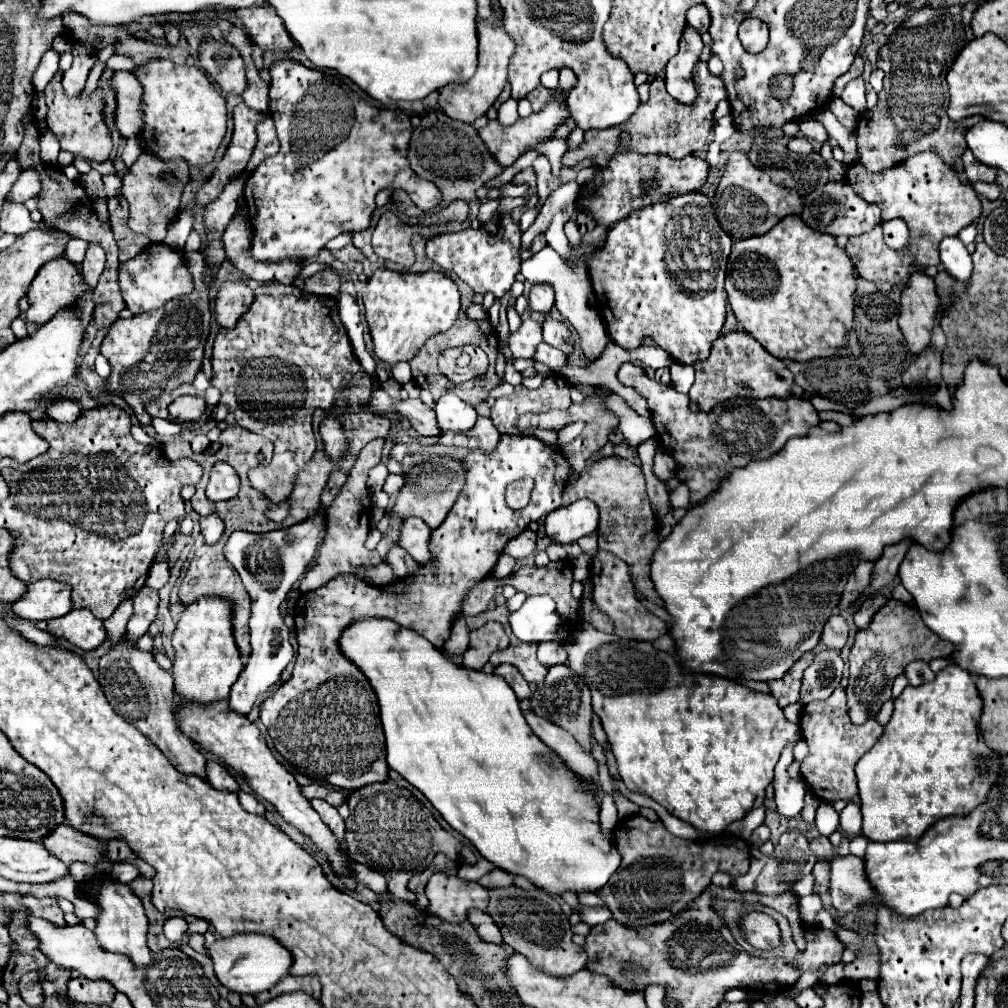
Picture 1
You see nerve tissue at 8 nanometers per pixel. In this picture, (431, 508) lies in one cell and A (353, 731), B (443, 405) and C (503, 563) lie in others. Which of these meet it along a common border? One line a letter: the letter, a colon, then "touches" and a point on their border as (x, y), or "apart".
A: touches (457, 496)
B: apart
C: apart

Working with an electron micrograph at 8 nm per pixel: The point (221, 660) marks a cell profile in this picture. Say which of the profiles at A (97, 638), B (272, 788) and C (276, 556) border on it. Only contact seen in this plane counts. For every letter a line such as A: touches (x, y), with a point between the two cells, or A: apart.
A: apart
B: touches (206, 705)
C: touches (235, 681)

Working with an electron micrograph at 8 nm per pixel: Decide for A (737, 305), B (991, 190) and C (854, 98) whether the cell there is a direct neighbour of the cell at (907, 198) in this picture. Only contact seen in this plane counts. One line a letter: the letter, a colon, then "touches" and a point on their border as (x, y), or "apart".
A: touches (851, 261)
B: touches (974, 190)
C: apart

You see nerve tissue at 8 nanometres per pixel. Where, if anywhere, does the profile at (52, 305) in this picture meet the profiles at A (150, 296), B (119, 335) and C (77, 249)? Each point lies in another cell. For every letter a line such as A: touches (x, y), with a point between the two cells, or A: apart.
A: apart
B: apart
C: touches (69, 259)

